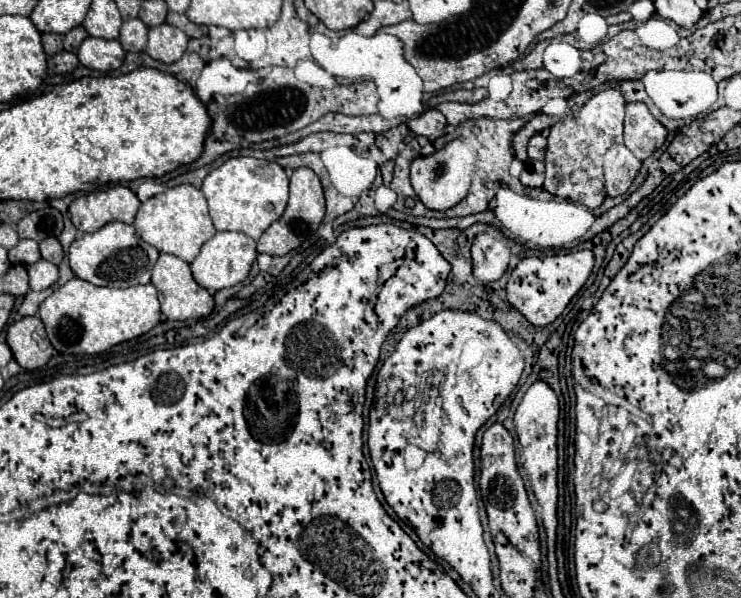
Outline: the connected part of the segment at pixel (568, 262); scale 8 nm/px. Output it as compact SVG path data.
M581 250L573 254L557 254L543 258L523 258L507 282L507 300L517 308L533 326L551 324L571 302L571 298L583 288L593 268L593 252Z

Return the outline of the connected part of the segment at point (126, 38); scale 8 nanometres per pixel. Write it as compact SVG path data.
M139 18L123 22L119 42L125 52L141 52L147 46L147 39L148 27Z

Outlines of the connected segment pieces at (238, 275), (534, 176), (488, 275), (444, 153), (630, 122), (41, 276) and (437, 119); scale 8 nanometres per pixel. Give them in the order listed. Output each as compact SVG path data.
M217 232L211 240L203 244L199 256L191 262L191 272L199 286L203 286L209 292L217 292L221 288L229 288L243 282L255 258L257 258L257 250L253 238L249 238L243 232Z
M527 160L525 162L525 170L519 176L519 180L521 180L523 186L529 186L529 188L543 186L543 180L545 180L545 166L543 166L543 162Z
M477 234L471 246L471 262L473 276L481 282L499 280L509 264L511 252L509 248L489 234Z
M457 138L431 156L415 158L410 166L410 181L419 200L431 210L447 210L459 204L467 196L471 184L471 162L463 160L463 140Z
M631 102L625 106L625 146L639 158L649 158L663 146L667 130L653 118L643 102Z
M43 258L37 260L33 266L27 266L27 272L29 272L31 290L47 290L59 278L57 266L47 262L47 260L43 260Z
M427 110L423 112L421 116L417 118L411 118L407 122L407 126L415 132L415 134L421 134L421 136L427 136L431 142L439 136L445 134L445 126L447 126L447 120L445 116L439 112L439 110Z

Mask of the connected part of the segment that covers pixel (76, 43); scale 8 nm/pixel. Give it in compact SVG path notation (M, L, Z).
M77 26L73 28L71 32L65 34L65 50L67 52L77 52L77 48L81 46L81 42L87 38L87 32L83 26Z

